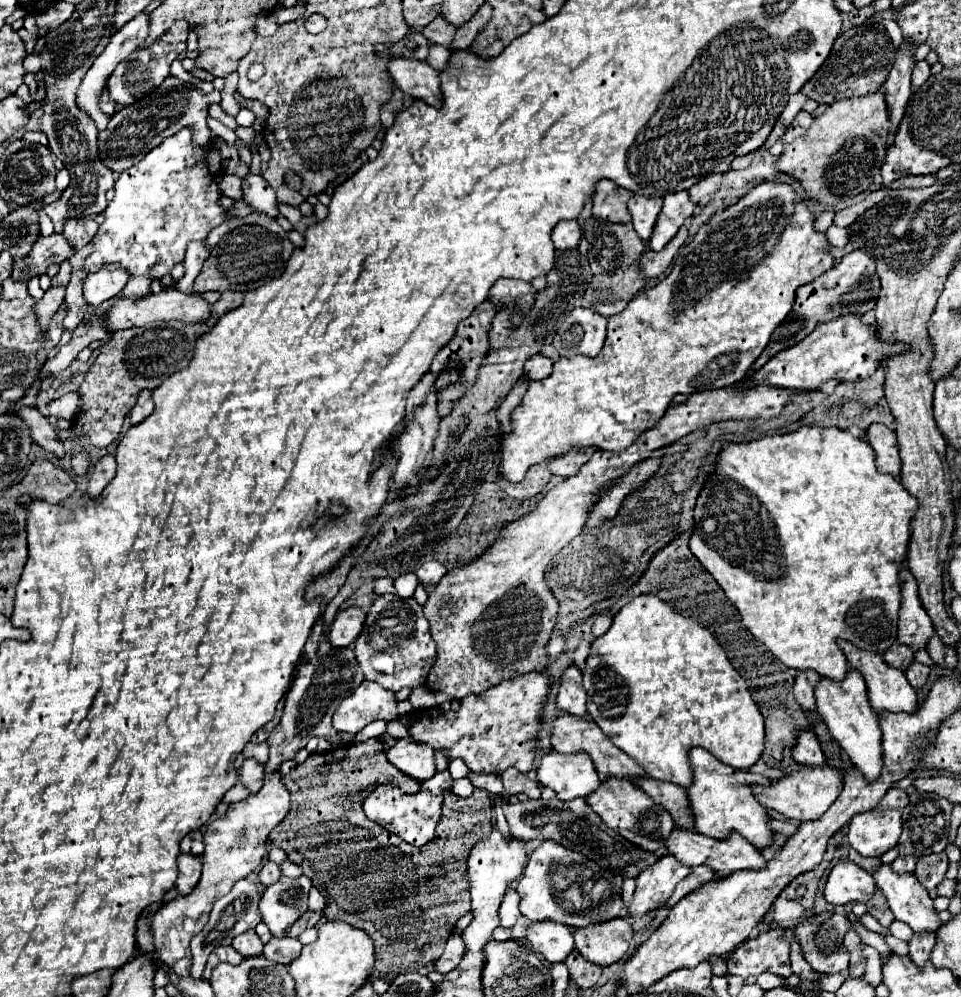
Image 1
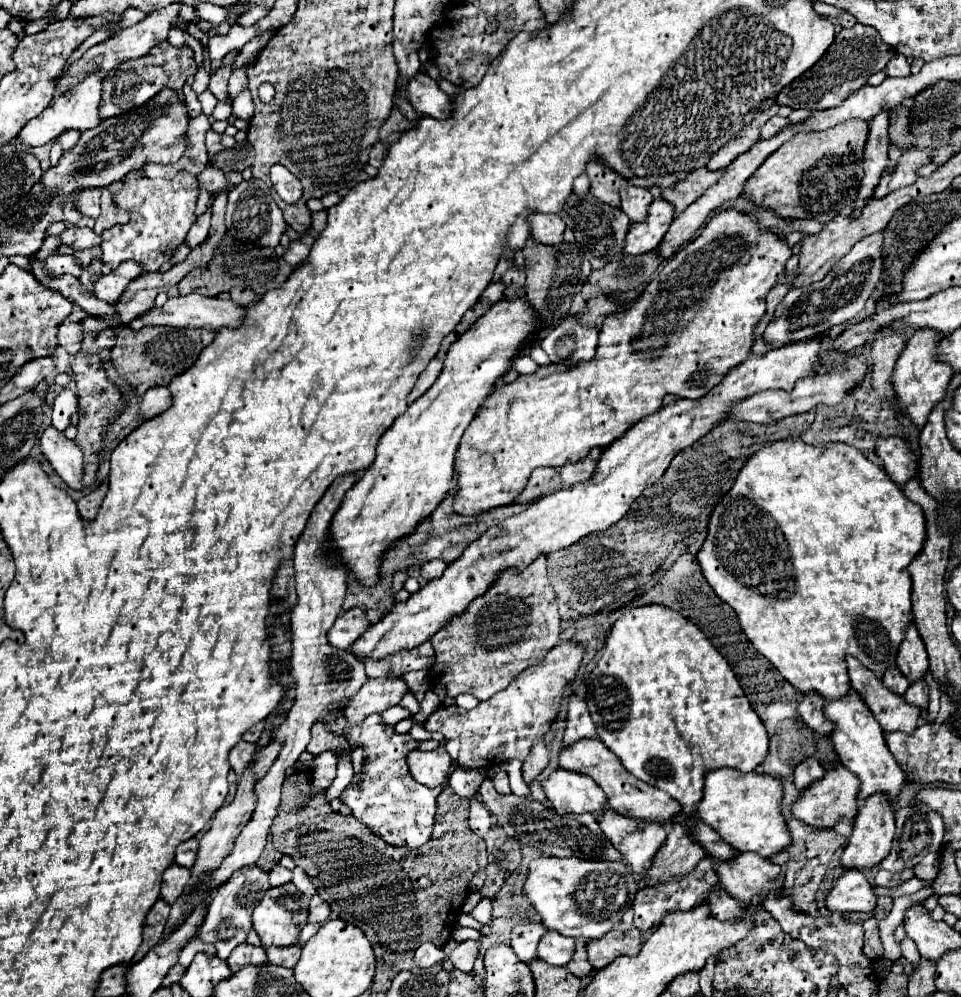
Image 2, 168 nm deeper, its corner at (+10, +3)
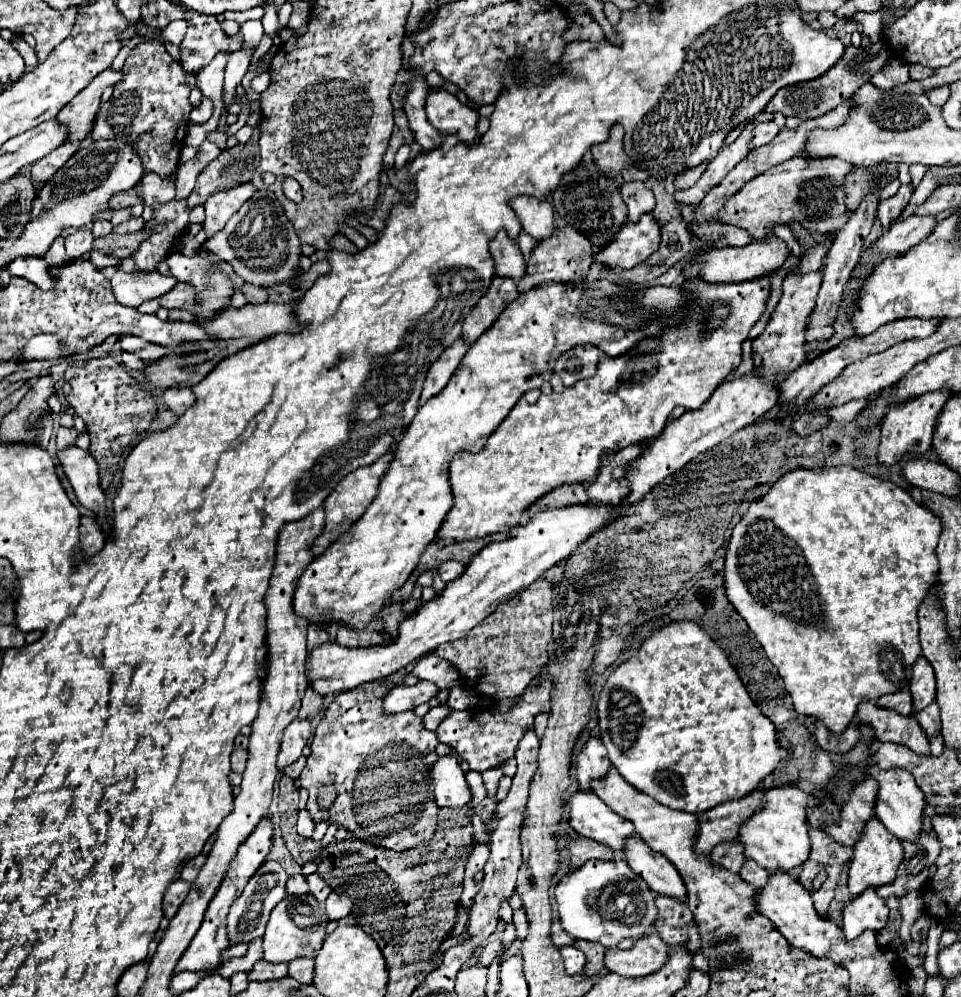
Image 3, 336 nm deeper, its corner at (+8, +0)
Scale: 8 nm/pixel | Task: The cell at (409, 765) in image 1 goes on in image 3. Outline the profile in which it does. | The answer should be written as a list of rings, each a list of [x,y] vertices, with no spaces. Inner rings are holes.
[[[438,757],[430,769],[430,779],[438,807],[464,807],[470,803],[472,795],[456,757]]]

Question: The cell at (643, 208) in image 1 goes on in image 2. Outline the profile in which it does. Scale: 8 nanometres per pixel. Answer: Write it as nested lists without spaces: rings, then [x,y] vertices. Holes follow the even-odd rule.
[[[626,184],[626,188],[622,188],[620,198],[622,198],[620,208],[628,214],[630,222],[642,222],[646,218],[650,202],[654,200],[654,196],[646,188],[632,186],[632,184]]]

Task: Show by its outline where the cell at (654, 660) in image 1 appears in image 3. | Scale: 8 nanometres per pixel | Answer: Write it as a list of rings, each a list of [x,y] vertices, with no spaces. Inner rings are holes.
[[[674,621],[668,623],[660,629],[650,631],[650,635],[644,639],[644,643],[640,645],[640,649],[624,663],[620,663],[610,677],[606,679],[600,695],[598,695],[598,725],[600,725],[600,735],[602,735],[602,743],[608,749],[610,761],[612,765],[618,769],[618,773],[638,791],[654,797],[658,803],[670,807],[670,809],[678,809],[678,811],[688,811],[688,813],[702,813],[708,811],[724,801],[732,801],[732,799],[740,799],[746,793],[754,791],[758,787],[758,783],[770,775],[778,761],[786,757],[786,749],[780,749],[776,743],[776,729],[774,723],[764,717],[760,713],[760,709],[754,705],[754,701],[750,699],[744,683],[740,681],[736,669],[730,665],[728,657],[724,655],[724,651],[704,633],[704,629],[694,623],[694,621]]]

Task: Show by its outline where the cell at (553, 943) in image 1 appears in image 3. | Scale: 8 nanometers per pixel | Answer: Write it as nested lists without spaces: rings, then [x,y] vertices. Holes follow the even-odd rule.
[[[564,945],[564,947],[560,947],[560,955],[562,955],[564,969],[566,969],[568,975],[582,973],[582,969],[584,969],[584,953],[580,949],[576,949],[574,945]]]

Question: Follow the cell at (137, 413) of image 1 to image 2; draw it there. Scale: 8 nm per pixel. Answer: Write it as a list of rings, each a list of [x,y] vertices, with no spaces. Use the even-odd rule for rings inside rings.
[[[152,388],[144,394],[142,404],[140,404],[140,414],[144,418],[154,418],[158,416],[162,410],[168,410],[172,406],[172,396],[168,388]]]

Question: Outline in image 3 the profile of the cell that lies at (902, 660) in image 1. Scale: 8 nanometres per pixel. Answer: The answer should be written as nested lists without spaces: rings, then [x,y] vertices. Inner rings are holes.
[[[896,691],[896,693],[882,695],[876,703],[880,707],[894,709],[894,711],[898,711],[902,715],[910,715],[912,713],[912,695],[910,695],[910,691]]]

